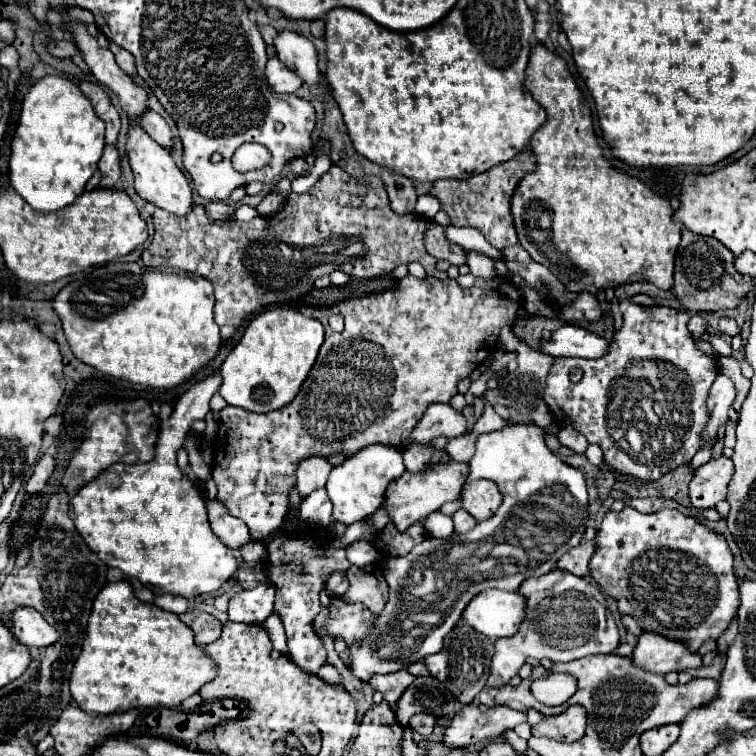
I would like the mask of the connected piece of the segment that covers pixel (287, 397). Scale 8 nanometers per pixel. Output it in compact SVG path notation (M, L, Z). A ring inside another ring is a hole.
M277 307L259 313L251 319L241 341L221 365L221 397L229 405L257 413L269 413L287 405L299 393L301 383L311 371L323 343L323 335L323 325L301 315L297 309Z

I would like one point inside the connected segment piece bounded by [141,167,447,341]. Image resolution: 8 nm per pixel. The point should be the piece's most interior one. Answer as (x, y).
(343, 223)

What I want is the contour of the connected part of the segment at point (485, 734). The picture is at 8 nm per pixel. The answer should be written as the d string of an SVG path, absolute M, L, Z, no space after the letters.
M463 705L455 713L451 725L447 727L443 741L449 747L487 743L525 721L527 721L525 711L517 711L505 705L491 707L485 713L479 711L477 707Z

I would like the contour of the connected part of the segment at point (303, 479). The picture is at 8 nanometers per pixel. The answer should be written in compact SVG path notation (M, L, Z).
M311 457L299 463L295 477L297 477L297 491L301 493L301 497L307 497L311 491L323 489L331 469L333 467L327 463L325 457Z

